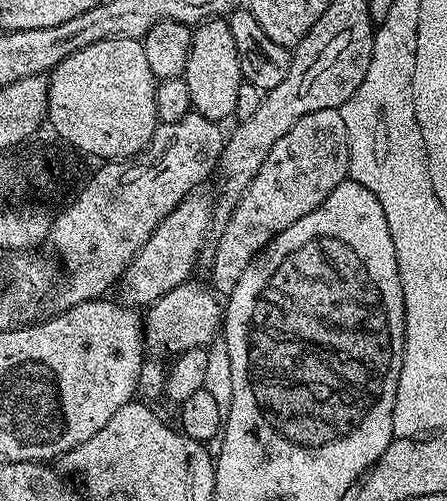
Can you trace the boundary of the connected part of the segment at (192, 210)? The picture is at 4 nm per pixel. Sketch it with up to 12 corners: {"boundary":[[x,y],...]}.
{"boundary":[[184,198],[125,269],[120,301],[148,308],[190,281],[211,222]]}

